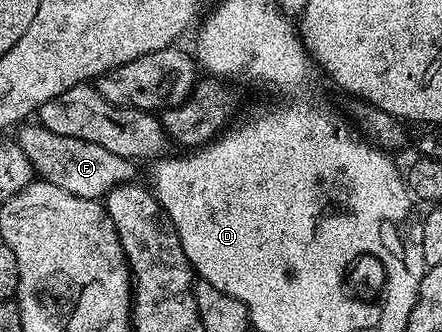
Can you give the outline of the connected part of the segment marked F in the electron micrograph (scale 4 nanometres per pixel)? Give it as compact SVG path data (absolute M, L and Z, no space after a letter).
M37 122L23 123L17 132L16 142L24 152L24 158L28 158L33 166L35 177L48 181L52 186L60 186L60 190L68 190L68 194L101 201L106 193L117 188L119 184L129 184L135 179L135 161L111 154L109 150L104 150L104 146L96 146L96 142L84 142L80 138L64 138L64 134L52 134L52 130Z

